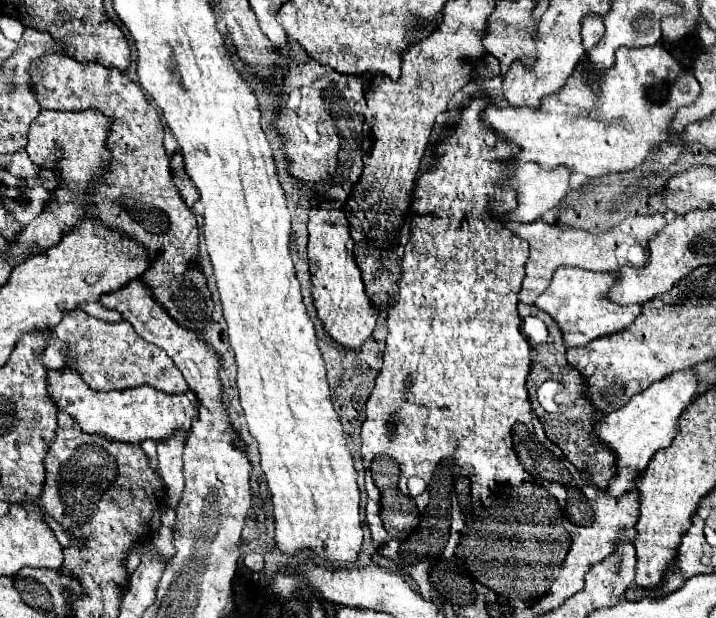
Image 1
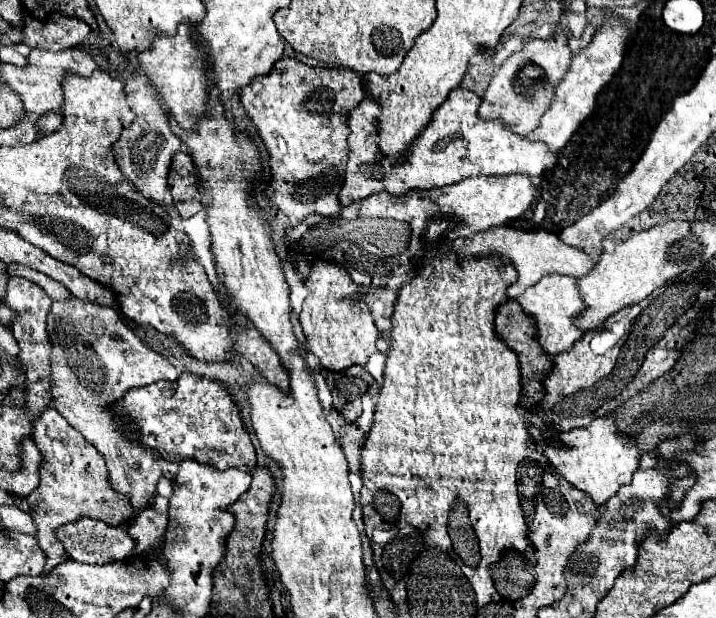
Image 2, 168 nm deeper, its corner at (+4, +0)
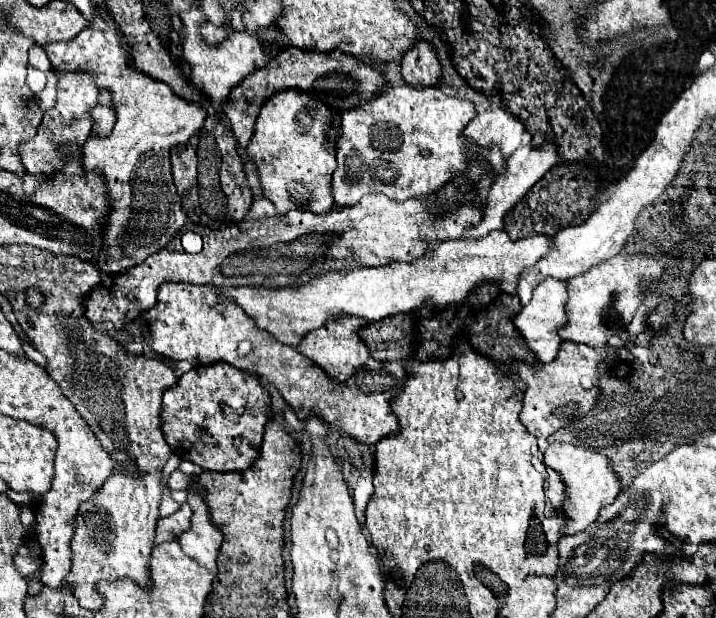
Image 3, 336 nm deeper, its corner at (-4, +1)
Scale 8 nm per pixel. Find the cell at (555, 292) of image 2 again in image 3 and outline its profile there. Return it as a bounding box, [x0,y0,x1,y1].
[513,279,565,363]

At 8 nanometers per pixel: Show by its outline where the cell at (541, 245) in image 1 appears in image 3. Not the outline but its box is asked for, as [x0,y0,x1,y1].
[219,231,551,347]

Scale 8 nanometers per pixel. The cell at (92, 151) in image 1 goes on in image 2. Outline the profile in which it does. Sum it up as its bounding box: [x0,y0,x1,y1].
[37,110,63,138]

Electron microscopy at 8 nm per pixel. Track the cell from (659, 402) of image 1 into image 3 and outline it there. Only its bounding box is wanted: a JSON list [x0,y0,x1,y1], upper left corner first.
[543,443,621,535]

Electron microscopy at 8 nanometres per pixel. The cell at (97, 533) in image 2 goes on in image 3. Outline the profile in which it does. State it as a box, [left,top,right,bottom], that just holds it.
[157,503,191,545]

